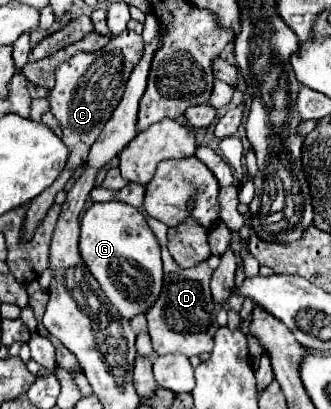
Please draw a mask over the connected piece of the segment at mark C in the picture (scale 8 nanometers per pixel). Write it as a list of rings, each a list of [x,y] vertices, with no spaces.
[[[124,30],[122,34],[112,38],[110,44],[106,44],[102,50],[90,52],[90,54],[78,52],[76,56],[72,56],[72,60],[68,60],[56,68],[56,72],[58,72],[56,86],[54,86],[48,100],[52,104],[52,114],[56,116],[56,120],[62,126],[62,142],[68,148],[68,162],[66,162],[64,170],[60,172],[58,180],[30,202],[26,218],[24,218],[24,228],[22,228],[24,242],[32,240],[38,224],[44,220],[46,212],[50,210],[50,206],[54,202],[54,196],[72,178],[74,170],[86,162],[90,146],[94,144],[94,140],[102,132],[112,108],[116,108],[116,104],[120,102],[120,96],[124,92],[124,84],[126,84],[132,68],[140,62],[142,48],[144,48],[142,36],[136,32]]]

